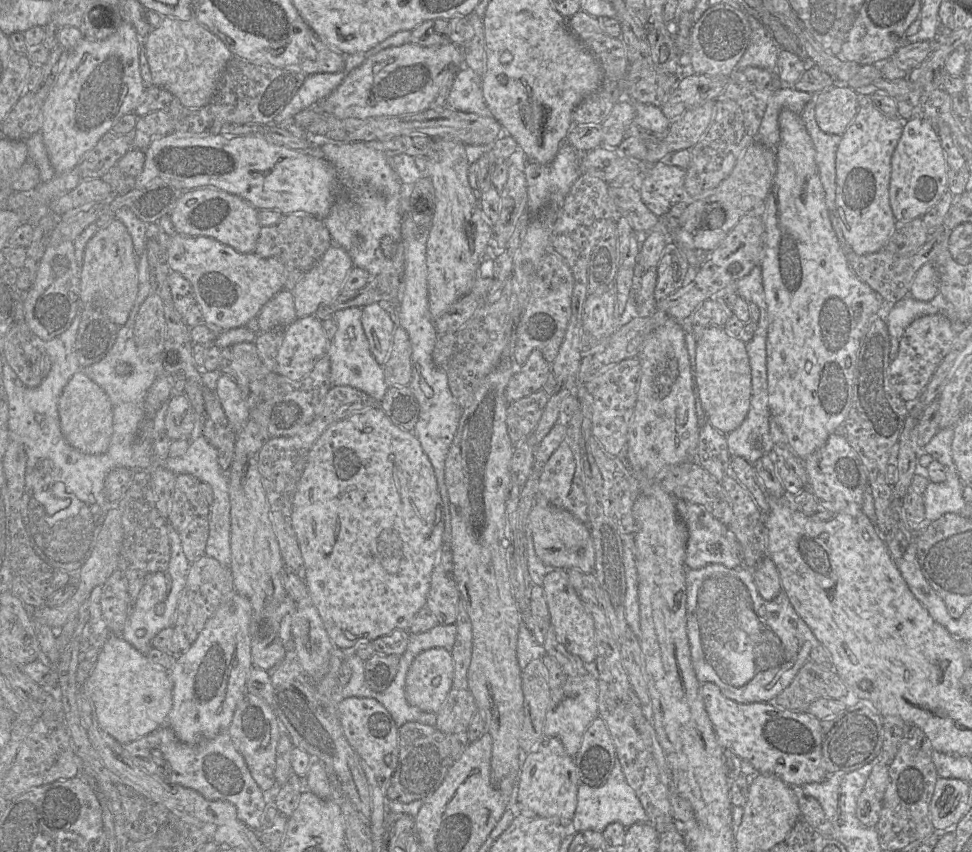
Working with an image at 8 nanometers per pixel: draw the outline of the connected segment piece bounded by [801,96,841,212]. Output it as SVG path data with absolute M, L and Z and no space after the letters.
M815 96L803 108L801 120L813 143L826 206L832 212L836 195L836 151L841 136L827 134L819 128L815 119Z

